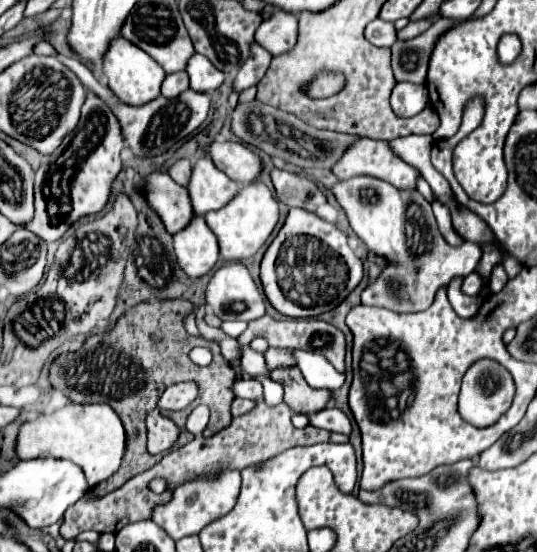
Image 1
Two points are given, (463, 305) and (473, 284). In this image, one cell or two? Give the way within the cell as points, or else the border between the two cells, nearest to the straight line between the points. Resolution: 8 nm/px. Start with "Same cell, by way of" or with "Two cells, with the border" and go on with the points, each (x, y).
Two cells, with the border (464, 278), (464, 282), (461, 284), (461, 290), (466, 295), (469, 296), (480, 296)

